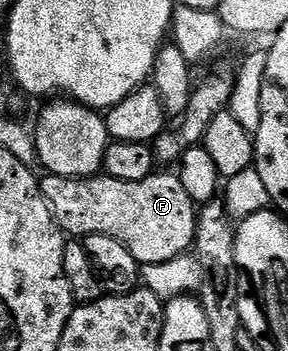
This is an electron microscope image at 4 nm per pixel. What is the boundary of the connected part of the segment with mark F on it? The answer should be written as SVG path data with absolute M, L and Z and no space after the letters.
M103 173L91 179L45 174L40 188L56 223L68 237L105 235L122 241L142 265L189 254L196 241L198 204L186 193L179 174L153 173L146 181L118 181Z

